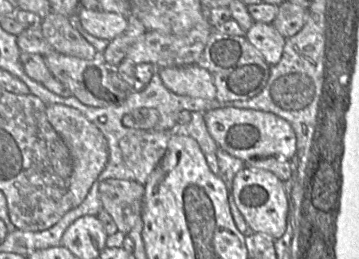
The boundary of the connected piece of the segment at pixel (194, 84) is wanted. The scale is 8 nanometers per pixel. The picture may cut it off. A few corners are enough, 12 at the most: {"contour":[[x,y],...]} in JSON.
{"contour":[[197,64],[160,68],[177,95],[216,99],[211,74]]}

